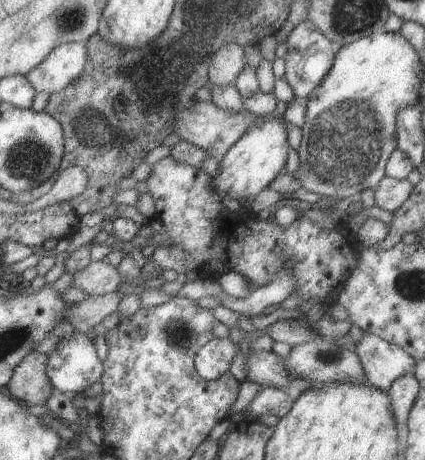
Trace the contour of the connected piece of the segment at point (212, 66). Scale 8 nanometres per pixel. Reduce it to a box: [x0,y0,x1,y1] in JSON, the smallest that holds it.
[207,42,246,84]

